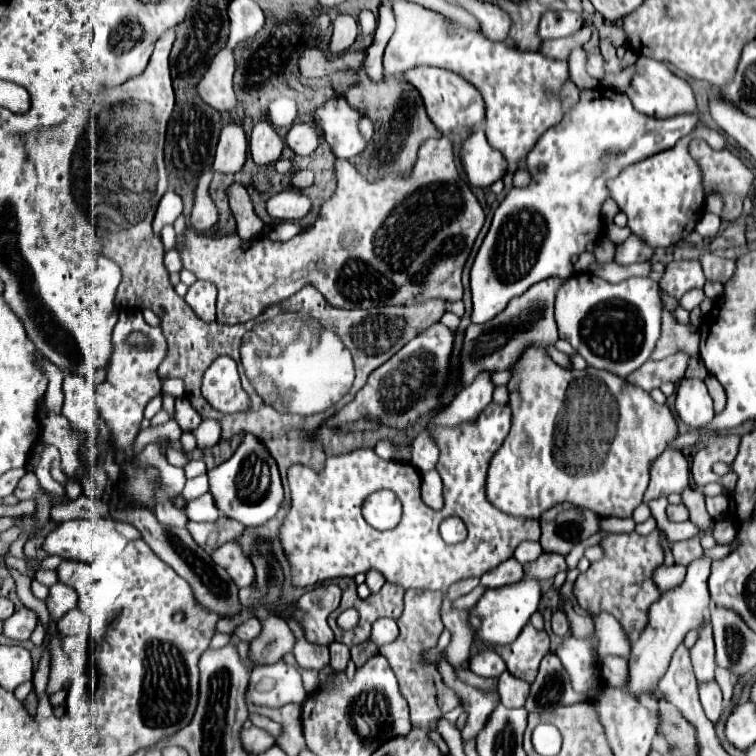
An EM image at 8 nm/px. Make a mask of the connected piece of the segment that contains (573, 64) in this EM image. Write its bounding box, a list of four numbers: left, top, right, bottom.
[569,49,599,89]

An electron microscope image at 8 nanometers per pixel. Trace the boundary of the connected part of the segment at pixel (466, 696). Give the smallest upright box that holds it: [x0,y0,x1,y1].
[437,661,499,741]

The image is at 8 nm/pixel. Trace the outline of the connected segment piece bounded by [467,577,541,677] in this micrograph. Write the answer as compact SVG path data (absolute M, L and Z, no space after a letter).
M525 577L523 581L499 589L487 589L475 607L469 609L469 627L473 629L473 641L477 643L477 653L469 657L469 671L481 677L499 677L505 671L503 657L495 651L501 645L509 645L517 639L529 617L537 611L541 601L541 585L537 579Z

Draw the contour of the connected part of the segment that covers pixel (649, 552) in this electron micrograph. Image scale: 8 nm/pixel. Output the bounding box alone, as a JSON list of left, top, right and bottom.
[573,529,665,637]

